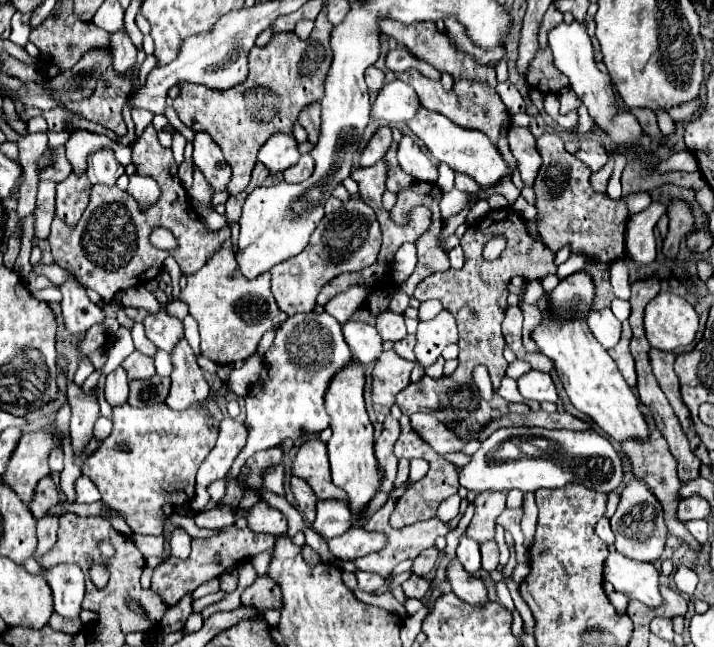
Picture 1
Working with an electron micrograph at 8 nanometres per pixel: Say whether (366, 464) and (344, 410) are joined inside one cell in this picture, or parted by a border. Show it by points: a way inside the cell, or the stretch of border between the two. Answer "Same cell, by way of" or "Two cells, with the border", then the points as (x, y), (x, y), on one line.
Same cell, by way of (350, 454)

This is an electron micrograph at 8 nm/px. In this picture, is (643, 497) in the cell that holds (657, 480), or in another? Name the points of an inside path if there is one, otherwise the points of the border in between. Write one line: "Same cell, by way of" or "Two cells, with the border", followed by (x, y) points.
Two cells, with the border (635, 478), (647, 483), (652, 493), (656, 495), (658, 501), (662, 504), (669, 534)

